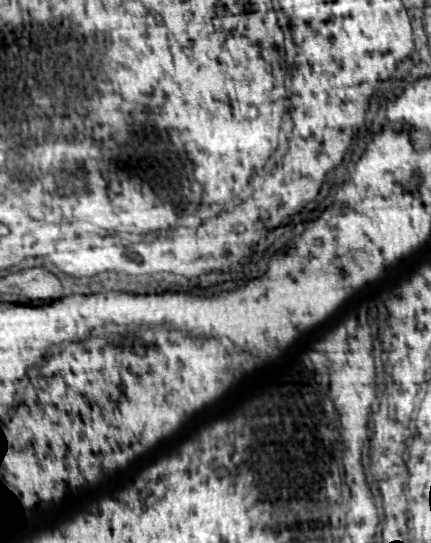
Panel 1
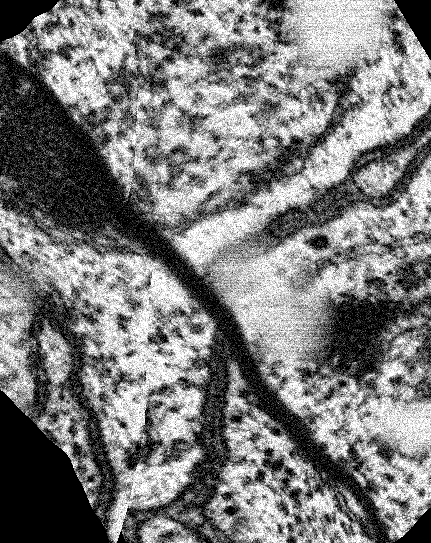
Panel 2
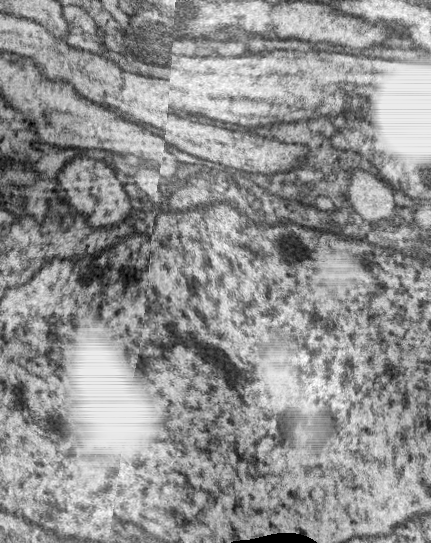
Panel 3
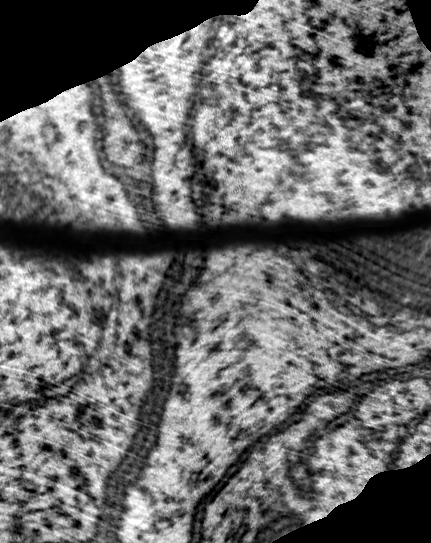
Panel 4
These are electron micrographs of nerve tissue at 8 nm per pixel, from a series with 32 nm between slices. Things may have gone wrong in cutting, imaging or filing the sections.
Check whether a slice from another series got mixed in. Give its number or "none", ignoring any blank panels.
3

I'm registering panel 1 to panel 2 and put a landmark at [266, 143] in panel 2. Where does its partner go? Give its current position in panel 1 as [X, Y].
[125, 361]

